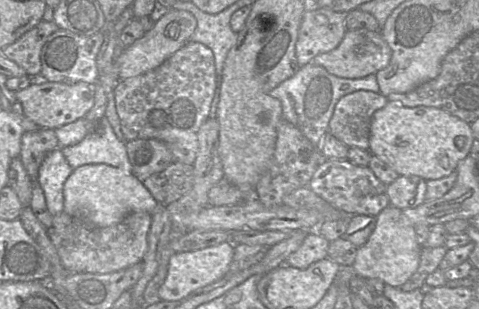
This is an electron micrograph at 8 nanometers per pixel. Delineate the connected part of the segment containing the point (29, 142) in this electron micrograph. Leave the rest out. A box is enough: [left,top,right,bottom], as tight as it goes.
[19,128,59,181]

